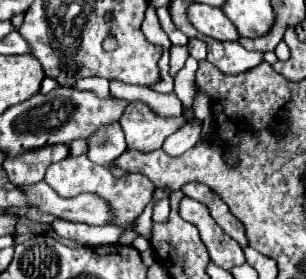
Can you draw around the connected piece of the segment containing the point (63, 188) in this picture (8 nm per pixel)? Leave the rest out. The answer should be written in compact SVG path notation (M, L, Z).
M85 154L83 156L69 156L53 166L49 166L47 174L45 174L45 182L63 198L71 198L83 192L91 192L97 194L101 198L105 198L105 202L109 202L109 206L113 206L113 222L109 222L111 226L117 226L123 230L123 234L119 236L119 244L133 244L133 240L139 236L133 230L133 222L139 218L139 214L143 212L143 208L151 202L155 186L151 184L149 178L141 176L141 174L129 174L121 180L113 178L105 168L93 164Z

